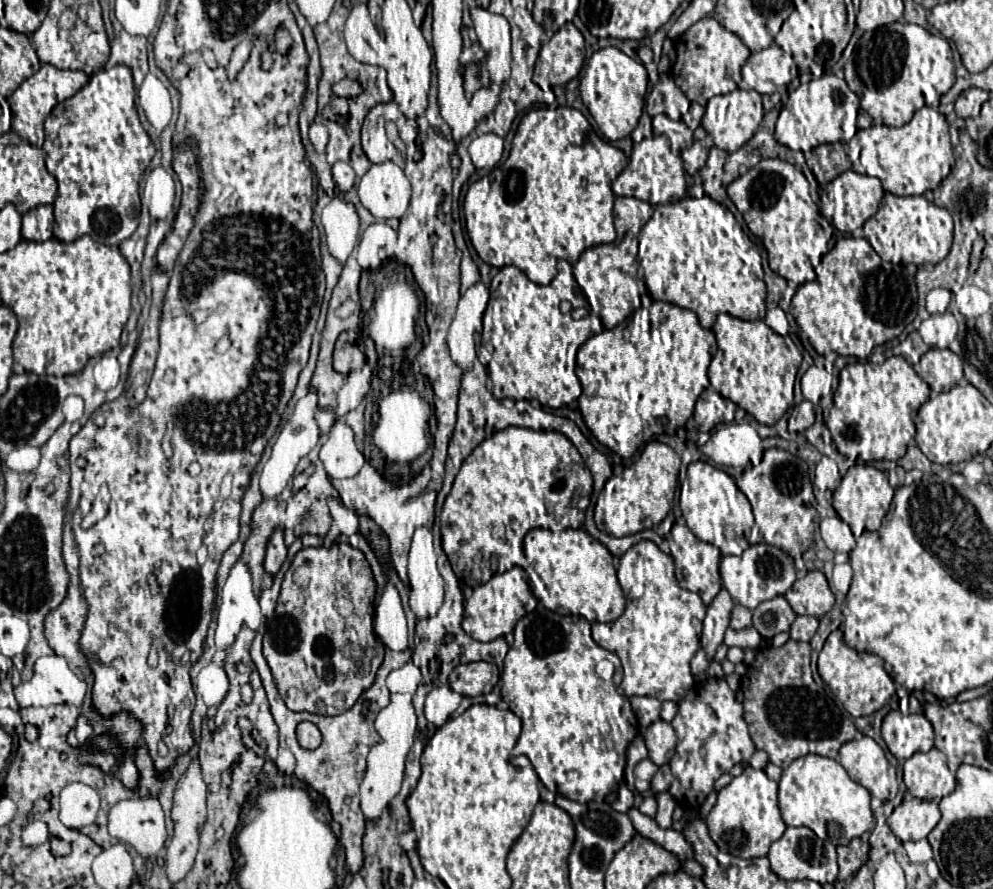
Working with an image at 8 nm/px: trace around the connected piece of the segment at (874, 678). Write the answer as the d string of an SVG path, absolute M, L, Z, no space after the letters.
M836 629L828 635L828 639L820 651L820 657L818 657L817 669L820 677L824 679L824 683L842 701L844 709L852 717L872 715L874 711L882 709L888 703L888 699L894 695L894 681L884 671L884 661L872 653L860 653L860 651L850 649L842 639L840 629Z

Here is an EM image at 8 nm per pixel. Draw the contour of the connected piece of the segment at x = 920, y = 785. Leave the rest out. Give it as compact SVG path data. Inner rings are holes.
M936 747L926 753L914 753L904 763L904 785L918 799L940 801L956 787L956 777L946 765L944 753Z

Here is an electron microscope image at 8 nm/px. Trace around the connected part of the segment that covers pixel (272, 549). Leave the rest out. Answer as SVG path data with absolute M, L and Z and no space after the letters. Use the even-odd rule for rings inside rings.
M280 529L274 531L274 535L270 537L268 549L266 549L266 559L264 559L264 569L268 575L276 575L282 567L282 563L286 561L286 545L284 545L284 533Z

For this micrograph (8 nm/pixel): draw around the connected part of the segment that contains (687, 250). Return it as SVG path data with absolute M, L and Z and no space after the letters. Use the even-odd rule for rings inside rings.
M684 197L678 203L656 205L650 221L642 227L638 236L637 257L638 277L644 280L650 297L694 311L704 329L710 329L720 313L728 313L746 321L764 319L766 315L766 284L762 257L756 245L742 231L734 215L710 197Z

